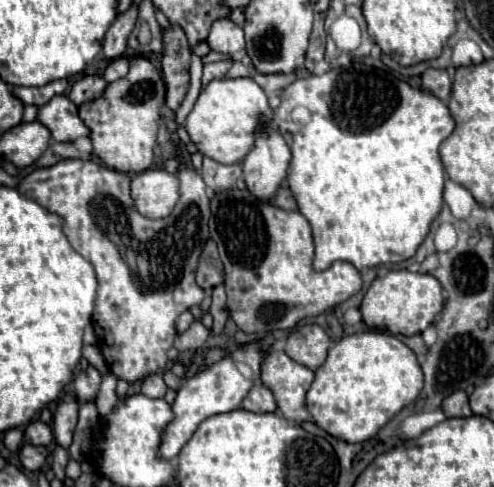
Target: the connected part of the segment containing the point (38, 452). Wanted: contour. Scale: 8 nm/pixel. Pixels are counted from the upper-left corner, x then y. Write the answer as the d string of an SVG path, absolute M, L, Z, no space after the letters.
M23 445L19 451L19 461L29 471L39 471L47 461L47 449L35 445Z

